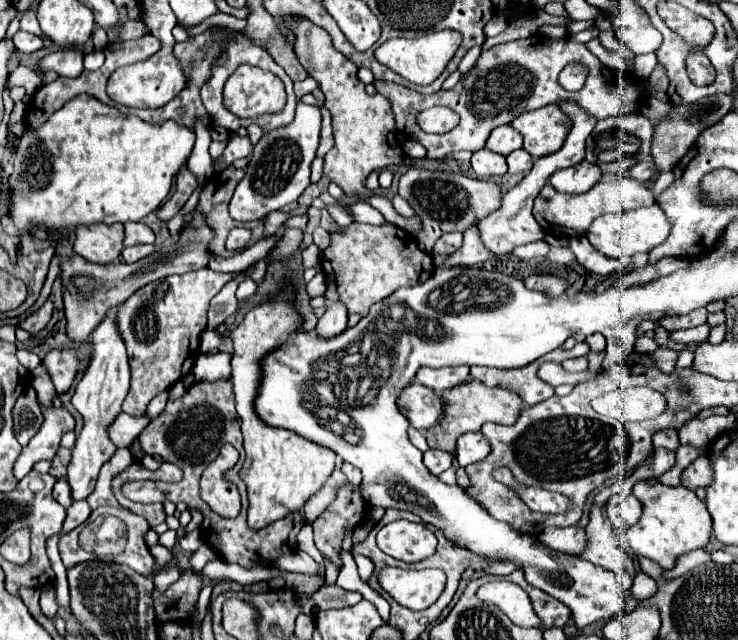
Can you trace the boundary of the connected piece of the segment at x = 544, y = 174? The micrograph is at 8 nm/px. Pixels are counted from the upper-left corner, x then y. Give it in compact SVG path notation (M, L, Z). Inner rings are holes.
M559 103L559 107L571 115L571 121L573 121L573 129L565 141L565 145L557 151L557 153L551 153L547 157L541 157L535 161L533 169L515 185L507 191L507 195L503 197L501 201L501 207L499 211L493 211L489 217L485 217L483 221L479 221L479 231L481 231L481 239L485 243L485 247L493 253L509 253L513 251L515 247L519 245L527 245L531 241L539 241L543 239L543 229L539 227L539 223L533 219L531 215L531 209L533 209L533 201L535 197L541 193L541 189L549 183L549 177L559 171L559 169L565 169L565 167L571 167L571 165L577 165L579 161L585 159L585 139L587 135L593 131L595 127L595 119L591 119L585 111L579 111L579 107L575 107L575 103Z

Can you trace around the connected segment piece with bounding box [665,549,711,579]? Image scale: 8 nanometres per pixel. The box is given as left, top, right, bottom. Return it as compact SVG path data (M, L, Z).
M705 549L691 551L691 553L683 555L683 559L679 559L675 569L665 571L665 579L673 579L675 575L683 575L683 573L691 571L691 567L697 567L697 565L703 565L703 563L709 563L709 561L711 561L711 553L709 551L705 551Z

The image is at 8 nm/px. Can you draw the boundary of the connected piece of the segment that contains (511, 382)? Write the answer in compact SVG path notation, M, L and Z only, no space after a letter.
M531 363L527 367L515 369L515 371L499 371L499 369L487 369L487 367L471 367L471 377L481 381L487 387L505 387L513 389L525 403L535 405L539 401L545 401L553 395L553 387L543 383L537 377L539 363Z

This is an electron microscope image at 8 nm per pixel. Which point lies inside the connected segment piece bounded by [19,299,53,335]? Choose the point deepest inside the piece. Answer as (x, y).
(40, 317)

